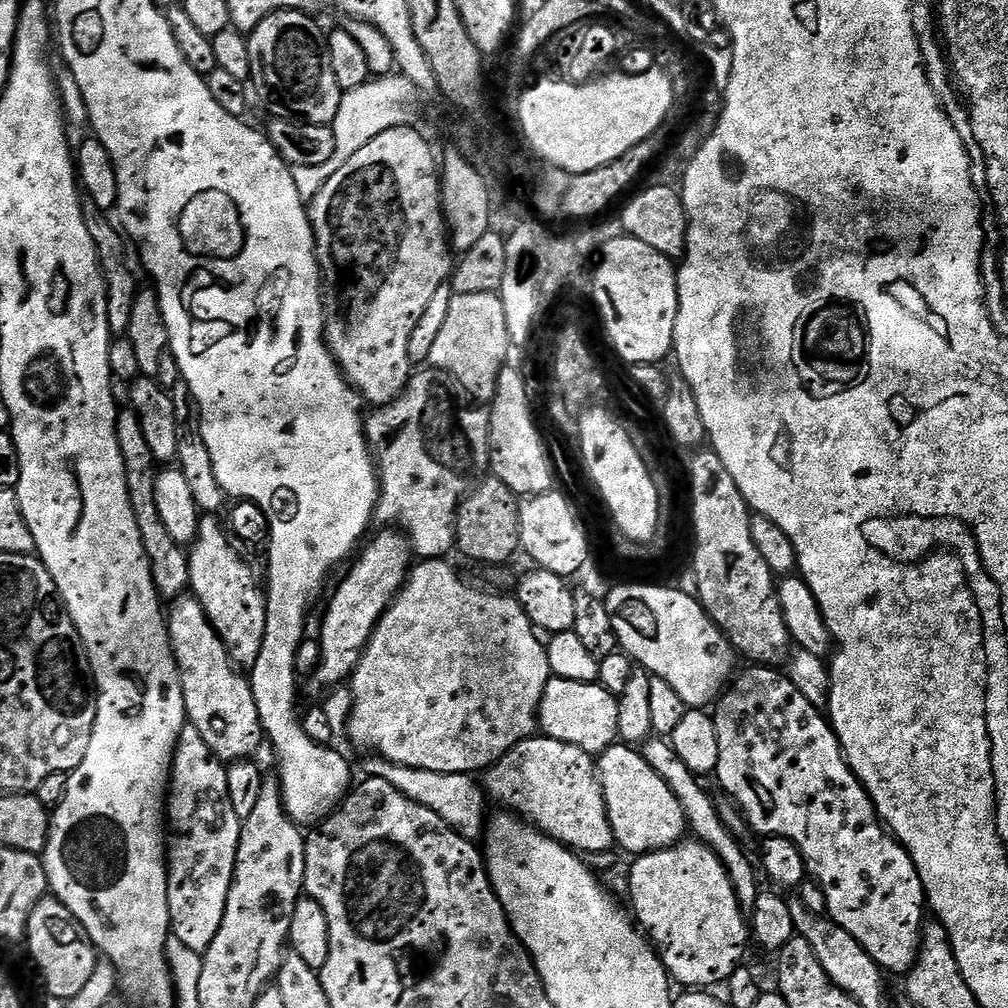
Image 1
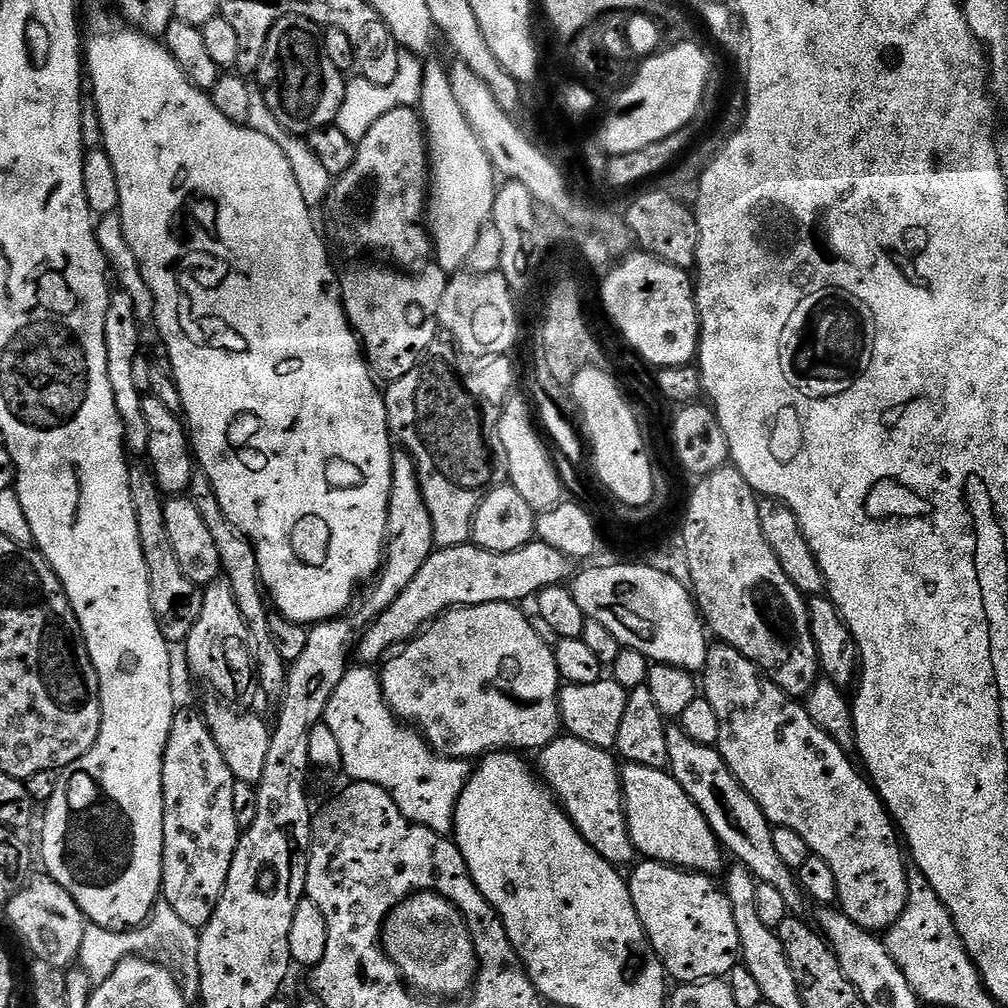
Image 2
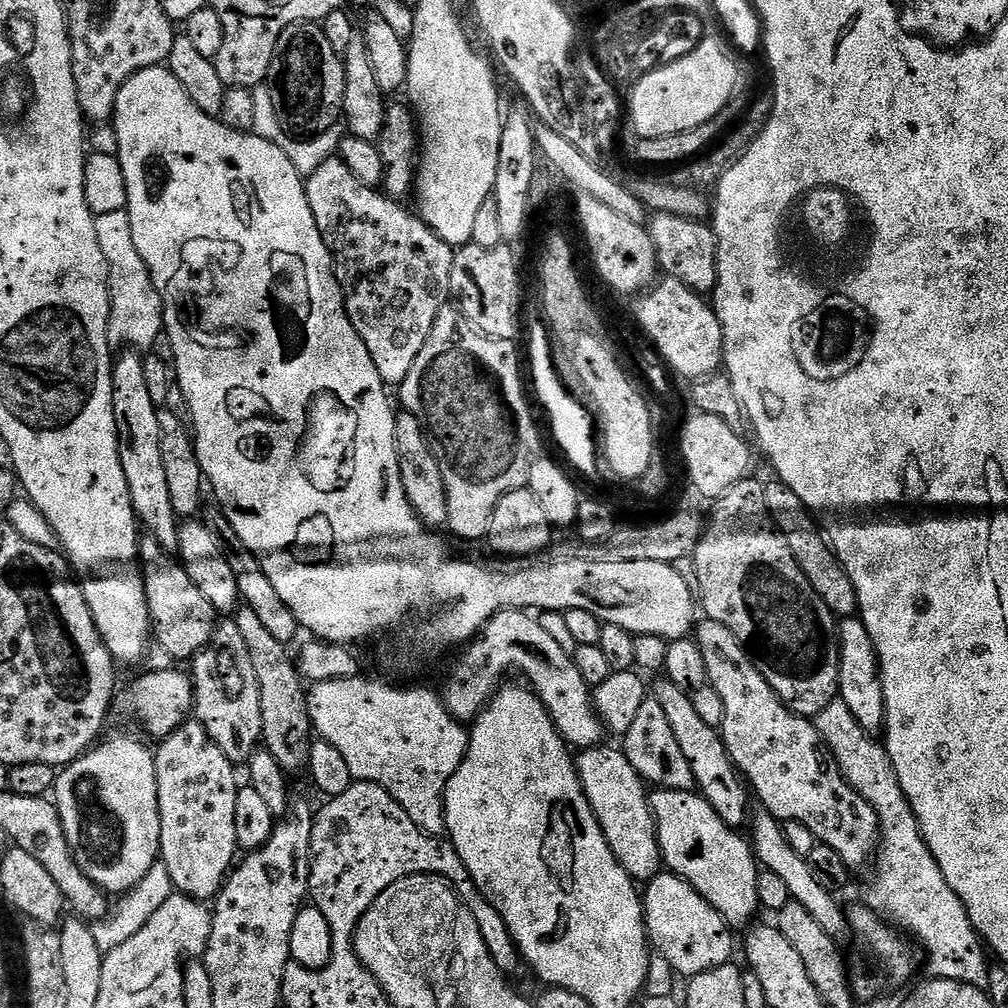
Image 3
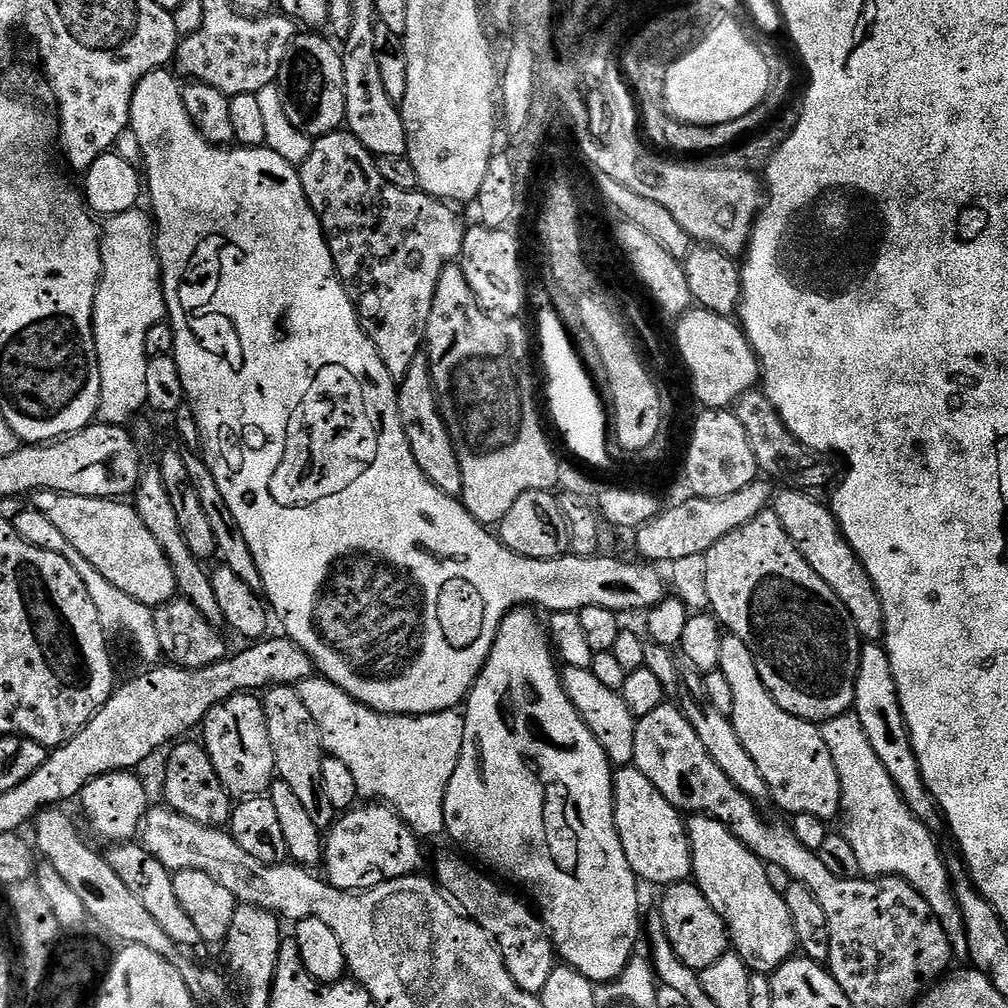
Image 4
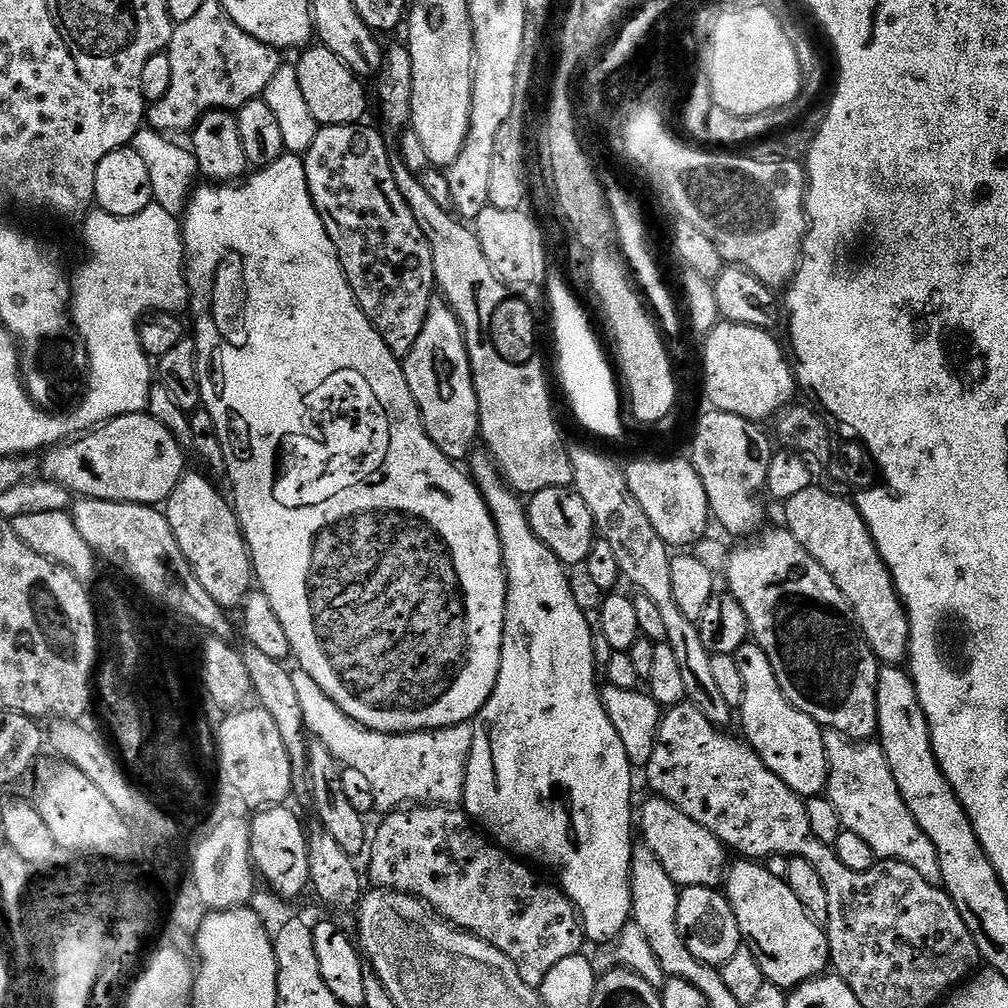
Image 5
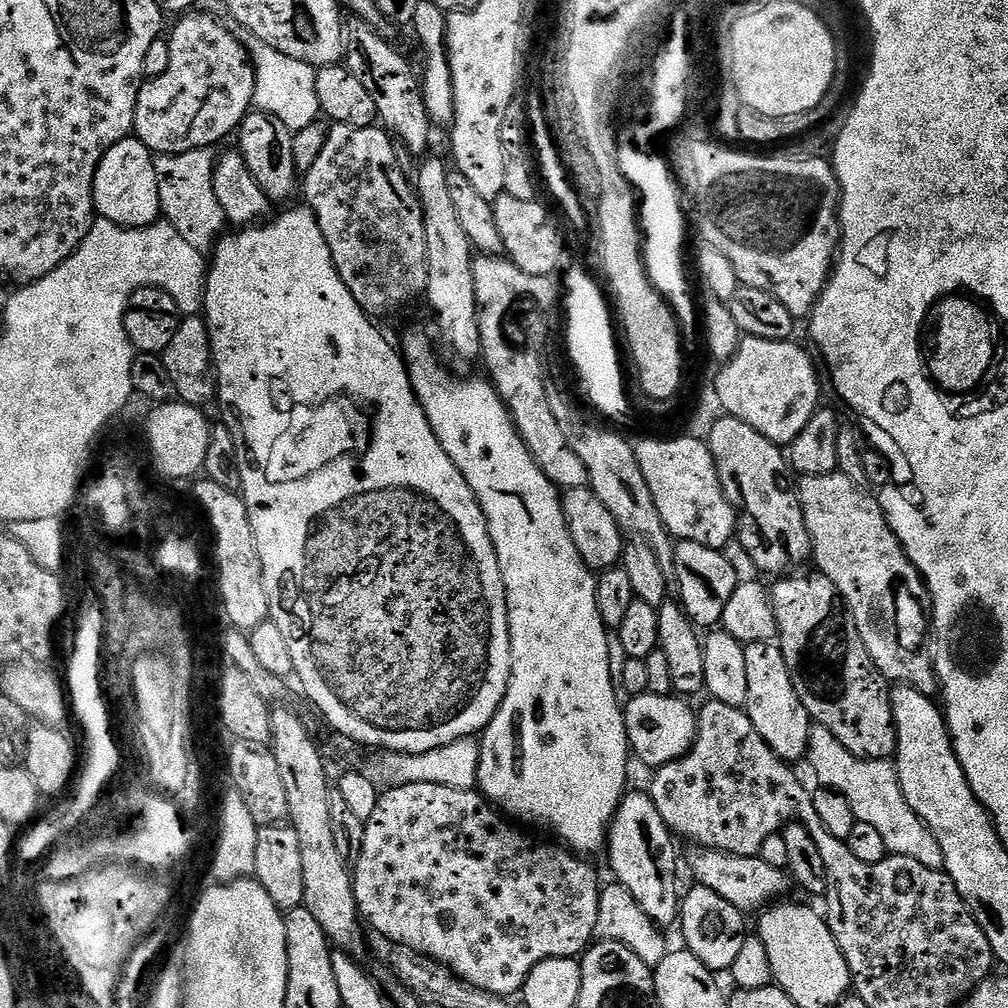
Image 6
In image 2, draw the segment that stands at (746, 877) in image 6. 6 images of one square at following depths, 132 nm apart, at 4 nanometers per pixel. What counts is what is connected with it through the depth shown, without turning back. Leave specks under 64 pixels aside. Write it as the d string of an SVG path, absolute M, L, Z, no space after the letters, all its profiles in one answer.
M567 734L557 736L554 742L539 749L538 756L539 775L552 789L564 808L564 813L571 818L586 842L590 842L590 846L594 846L594 850L598 850L598 854L602 854L606 862L617 866L628 863L631 865L637 859L638 853L624 813L620 783L622 768L617 757L607 748L590 746L590 742L582 742Z

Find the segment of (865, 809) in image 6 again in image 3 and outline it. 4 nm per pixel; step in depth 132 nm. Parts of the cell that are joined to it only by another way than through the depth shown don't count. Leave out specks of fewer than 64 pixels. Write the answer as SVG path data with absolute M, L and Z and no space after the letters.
M837 698L834 702L830 702L826 710L822 710L815 716L814 723L828 751L838 762L838 770L846 778L846 782L857 794L866 798L866 802L870 802L870 806L878 814L880 846L876 849L874 857L876 885L872 888L872 896L876 899L874 901L876 911L897 929L914 937L915 943L919 945L926 957L926 968L932 971L929 973L935 979L961 980L963 984L987 989L989 953L966 914L966 906L960 901L958 894L954 894L954 890L950 888L950 882L946 880L946 874L942 872L942 866L938 866L934 854L930 852L930 846L924 841L922 830L918 826L918 818L906 794L902 792L902 786L898 782L896 771L888 757L888 749L873 733L867 732L862 727L858 718L854 718L850 706L846 706L846 702L842 699Z

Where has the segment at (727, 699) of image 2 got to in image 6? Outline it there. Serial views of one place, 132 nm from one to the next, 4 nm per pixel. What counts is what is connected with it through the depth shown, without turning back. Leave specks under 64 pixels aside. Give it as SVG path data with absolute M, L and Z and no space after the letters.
M754 642L744 645L746 654L746 711L750 722L754 722L754 730L762 734L766 746L774 750L782 759L789 762L803 761L808 750L808 734L814 723L806 706L802 706L802 698L798 698L798 690L794 690L794 682L790 682L790 670L786 670L786 658L782 658L782 650L776 642Z

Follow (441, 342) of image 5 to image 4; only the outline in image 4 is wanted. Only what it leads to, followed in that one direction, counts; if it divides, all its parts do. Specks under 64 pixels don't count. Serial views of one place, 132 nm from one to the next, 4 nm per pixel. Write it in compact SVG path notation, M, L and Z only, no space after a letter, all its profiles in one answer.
M427 355L414 358L410 370L398 384L398 406L402 414L402 426L406 430L406 438L410 448L414 450L414 458L428 478L440 490L451 496L459 497L462 493L462 470L457 441L452 441L448 433L448 424L440 413L440 404L436 401L438 385L432 380L432 365Z

